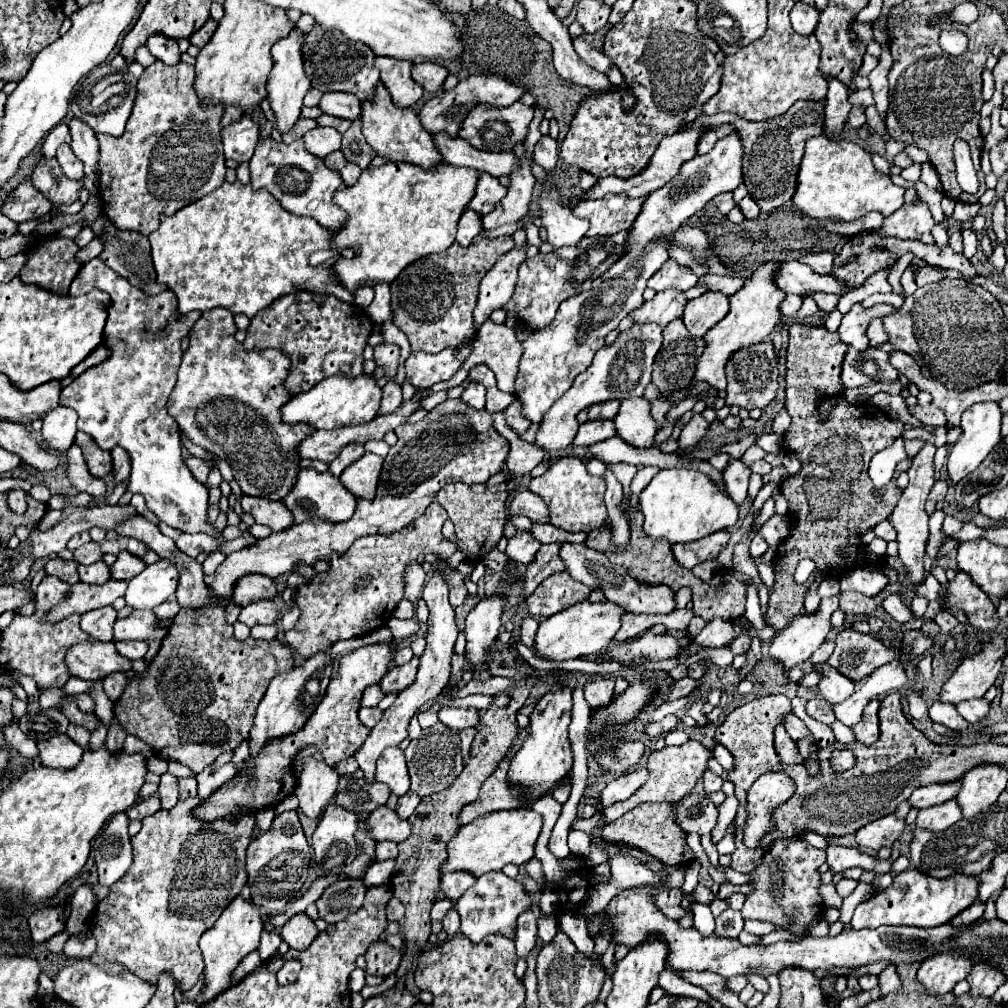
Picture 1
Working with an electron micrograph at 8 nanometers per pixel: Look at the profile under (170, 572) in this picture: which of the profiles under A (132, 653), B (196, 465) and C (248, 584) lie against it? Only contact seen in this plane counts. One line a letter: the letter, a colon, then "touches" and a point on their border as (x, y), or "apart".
A: apart
B: apart
C: apart

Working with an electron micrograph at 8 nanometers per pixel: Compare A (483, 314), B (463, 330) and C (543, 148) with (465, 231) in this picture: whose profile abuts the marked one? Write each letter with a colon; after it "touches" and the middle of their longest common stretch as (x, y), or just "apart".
A: apart
B: touches (466, 245)
C: apart

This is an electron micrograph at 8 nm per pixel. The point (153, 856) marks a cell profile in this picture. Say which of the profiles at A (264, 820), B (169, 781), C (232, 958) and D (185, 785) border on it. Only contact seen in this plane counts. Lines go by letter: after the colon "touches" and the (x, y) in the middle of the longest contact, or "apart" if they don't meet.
A: touches (254, 825)
B: touches (170, 807)
C: touches (211, 927)
D: touches (188, 797)

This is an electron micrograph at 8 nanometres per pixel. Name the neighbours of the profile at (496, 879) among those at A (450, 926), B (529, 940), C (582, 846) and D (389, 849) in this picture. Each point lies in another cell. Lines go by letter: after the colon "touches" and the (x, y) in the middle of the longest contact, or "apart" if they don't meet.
A: touches (459, 918)
B: touches (516, 922)
C: apart
D: apart

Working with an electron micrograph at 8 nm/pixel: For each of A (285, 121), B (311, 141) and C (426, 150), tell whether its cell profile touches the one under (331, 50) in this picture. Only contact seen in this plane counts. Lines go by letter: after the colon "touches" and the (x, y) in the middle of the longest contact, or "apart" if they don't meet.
A: touches (303, 61)
B: apart
C: touches (373, 92)

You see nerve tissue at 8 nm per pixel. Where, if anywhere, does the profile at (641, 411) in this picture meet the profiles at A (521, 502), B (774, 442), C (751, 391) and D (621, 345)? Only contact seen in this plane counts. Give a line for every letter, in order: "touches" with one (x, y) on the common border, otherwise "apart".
A: apart
B: apart
C: apart
D: touches (631, 397)

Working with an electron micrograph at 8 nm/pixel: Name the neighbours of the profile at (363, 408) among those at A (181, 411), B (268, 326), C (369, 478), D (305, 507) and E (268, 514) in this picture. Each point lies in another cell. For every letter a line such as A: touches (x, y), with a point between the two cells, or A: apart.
A: touches (293, 423)
B: touches (326, 377)
C: apart
D: apart
E: apart

